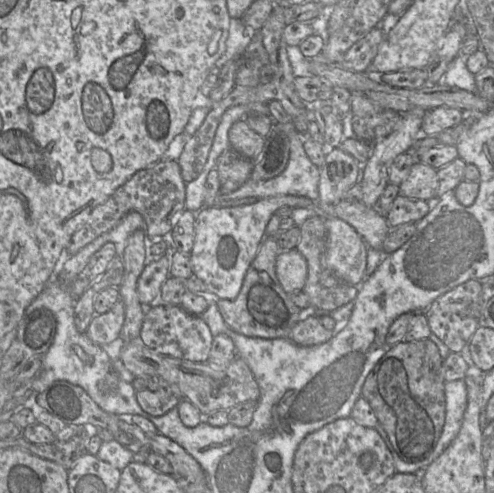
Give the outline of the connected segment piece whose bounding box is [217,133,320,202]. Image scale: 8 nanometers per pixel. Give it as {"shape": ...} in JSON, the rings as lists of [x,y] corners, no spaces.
{"shape":[[[297,133],[291,139],[289,161],[280,175],[266,181],[253,181],[249,178],[237,190],[227,194],[219,193],[217,201],[247,197],[263,199],[282,195],[304,196],[318,200],[320,168],[308,158],[303,138]]]}

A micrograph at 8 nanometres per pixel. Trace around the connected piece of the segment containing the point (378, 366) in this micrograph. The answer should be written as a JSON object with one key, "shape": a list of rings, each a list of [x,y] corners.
{"shape":[[[429,339],[401,341],[389,347],[367,375],[363,397],[386,432],[393,451],[409,463],[421,462],[437,442],[445,421],[443,359]]]}

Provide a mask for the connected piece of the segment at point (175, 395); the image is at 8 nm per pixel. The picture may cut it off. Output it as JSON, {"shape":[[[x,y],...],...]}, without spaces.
{"shape":[[[171,384],[156,391],[145,389],[136,392],[136,399],[142,410],[152,416],[162,416],[176,407],[182,399],[180,390]]]}

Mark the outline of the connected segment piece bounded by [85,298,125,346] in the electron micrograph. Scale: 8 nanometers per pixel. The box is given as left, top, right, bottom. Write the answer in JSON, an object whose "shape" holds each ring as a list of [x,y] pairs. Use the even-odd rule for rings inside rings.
{"shape":[[[121,298],[107,312],[94,314],[85,334],[95,344],[104,346],[110,344],[120,335],[125,319],[125,307]]]}

